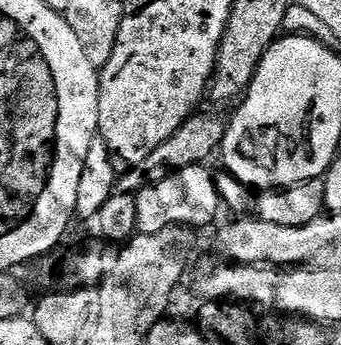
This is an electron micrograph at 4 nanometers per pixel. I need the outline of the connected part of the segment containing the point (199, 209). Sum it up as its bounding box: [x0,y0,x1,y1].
[135,165,222,235]

